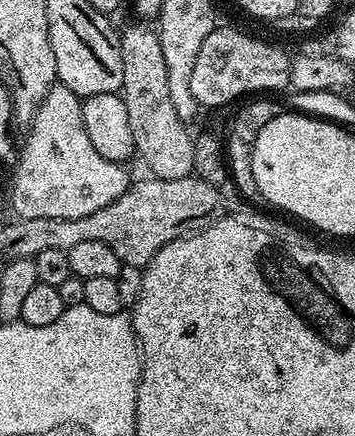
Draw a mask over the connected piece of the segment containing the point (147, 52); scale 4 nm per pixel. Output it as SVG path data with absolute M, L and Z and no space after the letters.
M142 21L122 27L119 47L121 48L121 72L125 109L129 111L129 129L133 131L133 144L138 161L148 166L150 173L165 180L181 180L194 175L193 144L188 123L177 116L173 100L169 97L169 76L165 76L165 56L161 52L161 40L154 29Z

